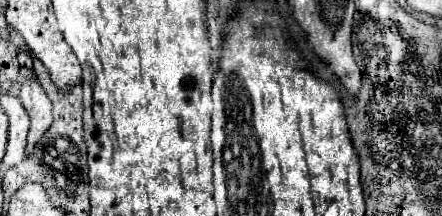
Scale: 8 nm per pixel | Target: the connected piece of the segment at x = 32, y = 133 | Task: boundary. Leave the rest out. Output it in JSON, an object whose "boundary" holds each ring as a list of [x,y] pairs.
{"boundary":[[[37,79],[25,81],[19,97],[31,119],[31,129],[27,135],[27,157],[31,157],[35,145],[43,139],[43,135],[47,133],[47,129],[51,125],[51,101],[47,99],[47,95]]]}

